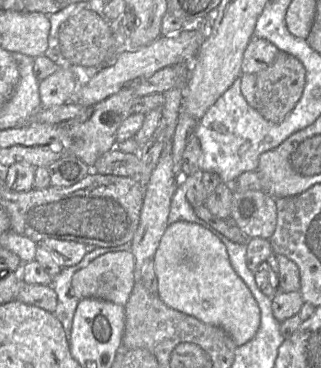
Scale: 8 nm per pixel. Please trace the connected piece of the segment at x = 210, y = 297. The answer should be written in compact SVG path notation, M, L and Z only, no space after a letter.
M186 221L170 224L153 259L158 296L167 306L221 328L237 347L256 335L261 320L258 303L231 266L224 243L208 229Z

